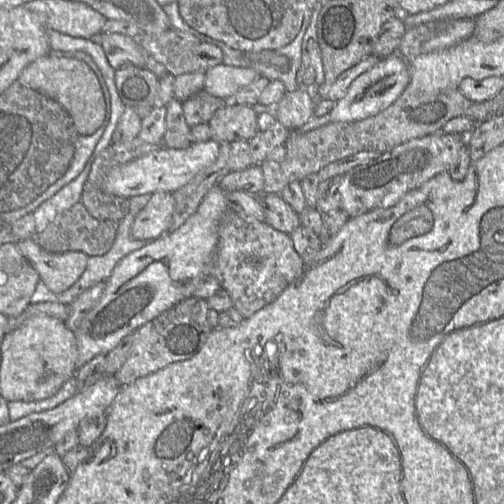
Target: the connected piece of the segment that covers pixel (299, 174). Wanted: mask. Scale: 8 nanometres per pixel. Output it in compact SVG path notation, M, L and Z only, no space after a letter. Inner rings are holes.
M409 83L407 85L407 87L405 88L405 90L403 91L403 93L390 105L388 106L386 109L384 109L383 111L379 112L378 114L371 116L369 118L365 118L363 120L360 121L354 121L354 122L328 122L327 124L318 127L316 129L313 130L309 130L309 131L302 131L301 129L299 130L293 130L290 131L289 137L286 140L286 142L284 143L285 149L286 149L286 155L285 158L281 161L281 162L276 162L276 161L269 161L269 160L265 160L263 162L260 163L261 169L263 171L263 176L264 176L264 185L263 185L263 191L262 193L276 193L280 195L280 192L282 191L282 189L288 185L289 183L293 182L293 181L301 181L305 176L309 175L309 174L317 174L323 167L325 167L326 165L334 162L334 161L338 161L340 159L344 159L347 158L351 155L354 155L356 153L359 152L374 152L377 154L382 154L384 152L387 152L391 149L393 149L394 147L403 144L411 139L415 139L415 138L419 138L419 137L424 137L426 135L431 135L437 132L442 132L442 127L451 119L455 118L455 117L468 117L473 119L474 121L476 121L477 123L481 123L484 122L486 120L488 120L489 118L492 117L496 117L498 115L494 115L493 116L493 100L486 100L483 102L474 102L471 101L469 99L467 99L466 97L464 97L462 95L462 93L459 91L458 88L456 89L451 89L451 90L446 90L443 92L440 92L436 95L429 95L423 91L421 91L417 86L414 86L412 83Z

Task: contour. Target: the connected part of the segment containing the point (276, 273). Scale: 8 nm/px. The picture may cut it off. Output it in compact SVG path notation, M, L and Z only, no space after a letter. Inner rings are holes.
M230 209L223 215L211 275L228 291L233 307L244 318L271 304L300 277L305 265L293 246L290 234L274 229L265 221L242 217Z

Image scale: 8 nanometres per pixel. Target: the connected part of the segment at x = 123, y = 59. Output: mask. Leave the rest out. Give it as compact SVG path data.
M101 33L101 46L109 64L115 69L126 64L146 68L145 57L139 45L133 38L120 33Z

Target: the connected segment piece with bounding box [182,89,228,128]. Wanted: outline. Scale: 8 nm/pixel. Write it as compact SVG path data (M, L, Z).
M204 89L182 102L182 111L189 127L208 124L213 114L228 101L212 96Z

